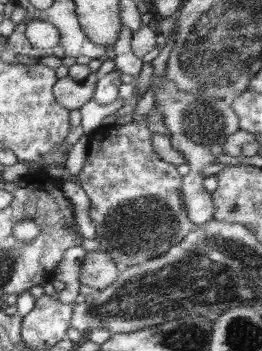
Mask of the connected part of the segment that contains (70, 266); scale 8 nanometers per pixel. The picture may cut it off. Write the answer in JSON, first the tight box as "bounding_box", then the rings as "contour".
{"bounding_box":[55,246,87,304],"contour":[[[81,246],[69,249],[63,255],[62,261],[56,266],[55,279],[63,281],[66,287],[56,294],[56,297],[64,304],[74,303],[80,290],[80,272],[85,262],[87,252]]]}

